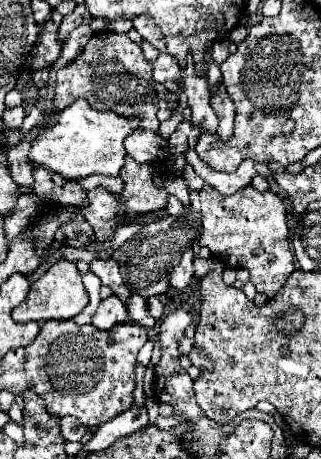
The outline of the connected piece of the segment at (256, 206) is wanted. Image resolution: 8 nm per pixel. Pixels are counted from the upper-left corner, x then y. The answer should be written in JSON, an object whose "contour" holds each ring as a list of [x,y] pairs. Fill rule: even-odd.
{"contour":[[[206,185],[200,191],[202,201],[202,237],[200,245],[208,247],[216,259],[232,269],[248,269],[250,281],[258,293],[272,299],[284,285],[288,275],[296,269],[290,251],[290,233],[286,225],[284,203],[272,191],[256,191],[252,185],[234,195],[220,195]]]}

